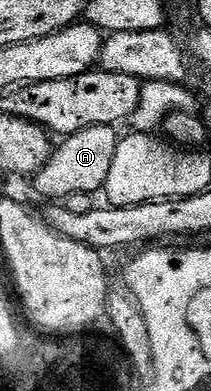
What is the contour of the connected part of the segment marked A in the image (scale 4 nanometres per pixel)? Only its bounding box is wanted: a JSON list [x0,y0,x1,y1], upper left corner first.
[31,124,118,202]

